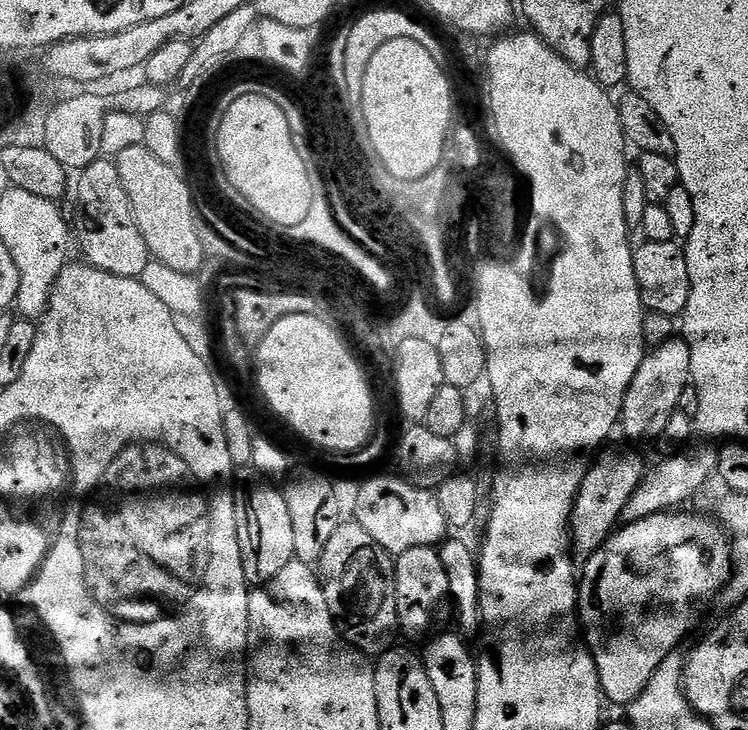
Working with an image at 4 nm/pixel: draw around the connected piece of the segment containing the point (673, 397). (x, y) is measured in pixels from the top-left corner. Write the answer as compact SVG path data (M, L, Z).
M683 338L667 340L645 355L634 382L622 398L619 427L632 440L652 440L663 437L666 422L677 412L679 398L692 378L690 370L690 346Z

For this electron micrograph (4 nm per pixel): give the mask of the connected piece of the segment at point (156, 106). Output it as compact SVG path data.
M154 83L141 86L115 96L83 96L73 100L62 101L53 109L47 111L44 120L46 138L44 147L64 168L72 172L79 172L99 159L101 155L100 142L103 134L104 118L111 112L122 112L147 118L165 109L166 96L163 89Z

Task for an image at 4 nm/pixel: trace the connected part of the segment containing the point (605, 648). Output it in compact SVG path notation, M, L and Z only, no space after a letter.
M688 511L659 512L633 524L624 524L593 556L589 556L583 561L584 568L582 564L582 571L578 576L578 597L580 596L580 600L578 599L578 619L583 639L591 650L596 663L600 690L607 703L609 700L610 703L621 704L621 706L633 704L642 694L642 690L646 690L650 678L654 678L658 666L662 666L662 662L668 656L673 655L677 651L676 647L699 626L700 619L707 614L708 607L712 604L712 599L715 596L719 597L728 587L729 580L732 579L732 541L728 533L713 517L712 521L708 516L695 516L694 513Z

